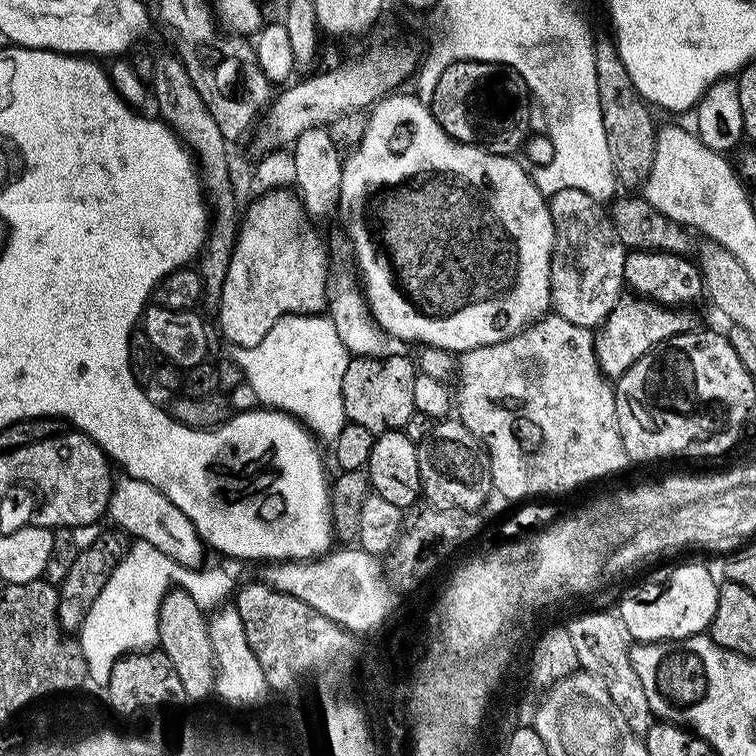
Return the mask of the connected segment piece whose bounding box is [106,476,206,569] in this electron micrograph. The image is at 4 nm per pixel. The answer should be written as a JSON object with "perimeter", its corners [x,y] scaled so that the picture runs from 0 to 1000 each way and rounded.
{"perimeter":[[[176,630],[155,634],[148,642],[140,683],[153,692],[149,694],[157,702],[180,714],[198,717],[204,728],[214,728],[214,733],[220,733],[243,751],[263,753],[271,745],[272,721],[259,704],[259,697],[251,690],[251,685],[246,685],[246,680],[241,680],[241,675],[235,675],[235,669],[230,669],[225,659],[216,656],[192,635],[179,635]]]}

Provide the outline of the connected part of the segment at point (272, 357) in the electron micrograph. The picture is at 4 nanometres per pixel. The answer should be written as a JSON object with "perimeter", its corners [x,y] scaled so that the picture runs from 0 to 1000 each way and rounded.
{"perimeter":[[[426,415],[376,417],[357,434],[347,451],[336,459],[298,456],[298,470],[321,489],[324,507],[348,538],[377,545],[392,552],[419,581],[429,585],[444,582],[452,563],[459,561],[456,537],[452,533],[452,499],[458,495],[463,468],[458,464],[440,426]]]}

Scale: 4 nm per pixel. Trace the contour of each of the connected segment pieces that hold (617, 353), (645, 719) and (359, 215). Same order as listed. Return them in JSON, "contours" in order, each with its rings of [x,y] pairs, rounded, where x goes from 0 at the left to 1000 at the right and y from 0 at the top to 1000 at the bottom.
{"contours":[[[[840,389],[821,390],[807,410],[798,429],[786,439],[786,468],[795,492],[806,500],[817,500],[844,479],[864,458],[885,450],[898,439],[917,438],[915,418],[910,410],[890,410],[870,402],[866,397],[853,397]]],[[[813,808],[778,810],[754,825],[754,835],[767,872],[767,884],[782,889],[799,903],[807,923],[812,923],[812,934],[817,934],[823,950],[828,950],[833,966],[840,974],[852,975],[857,970],[857,962],[865,955],[865,948],[860,931],[854,929],[854,913],[849,913],[849,901],[833,876],[833,843],[819,813]]],[[[515,124],[507,132],[499,132],[491,144],[489,152],[484,159],[484,168],[479,183],[464,197],[466,201],[459,202],[458,210],[454,213],[455,224],[452,225],[452,238],[450,241],[448,263],[455,265],[455,302],[460,306],[460,317],[466,321],[466,339],[471,343],[470,358],[474,361],[474,369],[479,377],[481,396],[487,398],[487,407],[492,411],[492,418],[497,423],[499,431],[504,439],[519,444],[524,450],[546,450],[550,458],[565,458],[569,460],[587,460],[599,468],[620,466],[632,458],[648,458],[653,452],[664,452],[669,447],[675,447],[680,442],[685,442],[689,437],[709,425],[720,422],[729,403],[729,341],[730,332],[734,325],[734,302],[730,298],[729,283],[725,278],[726,266],[712,251],[712,246],[701,231],[700,224],[692,216],[687,217],[687,210],[676,206],[656,206],[651,201],[644,201],[640,196],[630,196],[624,190],[612,190],[604,185],[598,185],[585,172],[585,167],[579,167],[579,161],[574,156],[570,142],[565,136],[561,138],[550,127],[529,127],[530,124]]]]}

